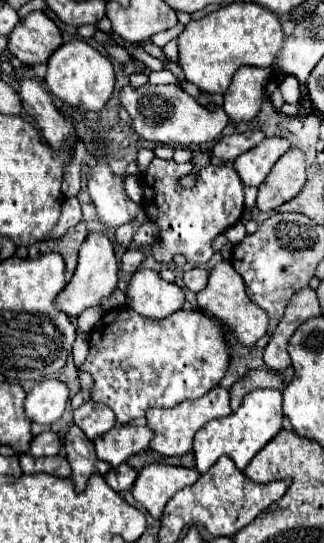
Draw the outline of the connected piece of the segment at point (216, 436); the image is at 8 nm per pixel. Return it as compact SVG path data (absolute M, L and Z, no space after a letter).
M257 389L251 391L241 407L223 417L223 419L213 419L207 425L203 425L193 439L193 453L195 453L195 469L199 473L205 473L221 455L229 455L237 469L245 469L245 465L255 457L257 451L261 451L273 437L275 433L281 431L281 421L283 421L283 409L281 409L283 395L277 389Z

